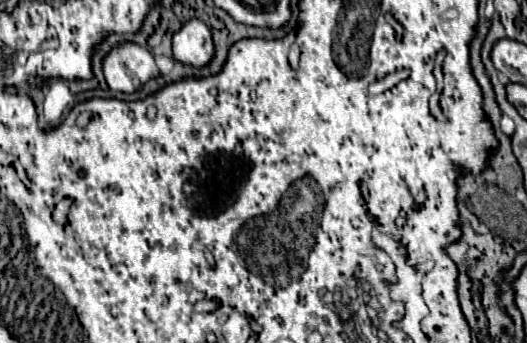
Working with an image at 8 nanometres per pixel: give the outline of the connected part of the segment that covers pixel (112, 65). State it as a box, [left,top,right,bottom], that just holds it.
[104,43,160,93]

